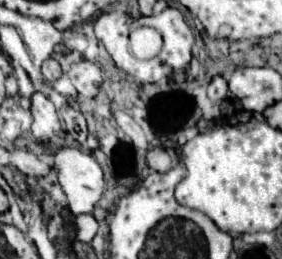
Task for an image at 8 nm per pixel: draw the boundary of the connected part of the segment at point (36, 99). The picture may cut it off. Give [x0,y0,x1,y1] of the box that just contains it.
[31,92,61,142]

